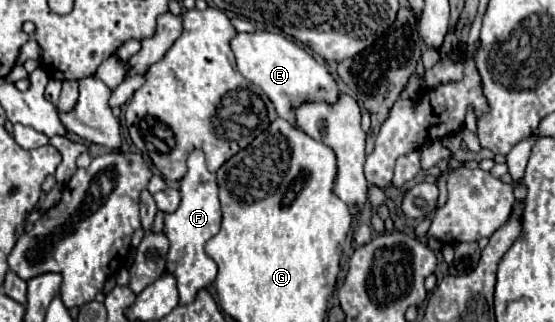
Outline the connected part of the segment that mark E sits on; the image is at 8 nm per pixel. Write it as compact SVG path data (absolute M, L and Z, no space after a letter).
M252 31L252 33L236 33L230 41L230 47L236 57L238 71L258 85L274 103L274 109L278 117L288 119L294 125L292 117L292 105L300 105L304 101L336 101L338 97L338 85L332 79L332 75L322 67L306 49L302 49L298 43L288 39L282 33L272 31Z

